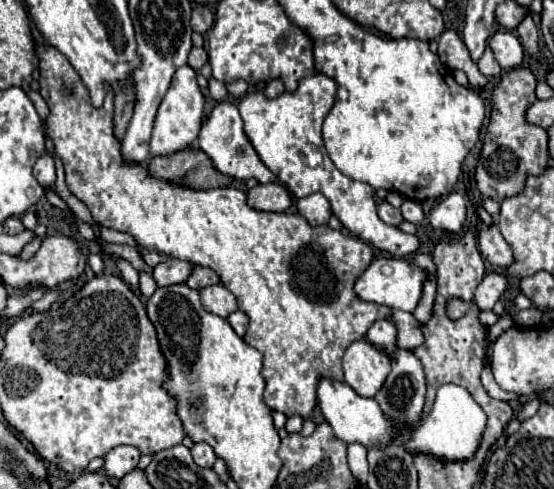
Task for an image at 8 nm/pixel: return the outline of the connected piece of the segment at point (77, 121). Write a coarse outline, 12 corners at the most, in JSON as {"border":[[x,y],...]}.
{"border":[[40,58],[70,192],[138,246],[212,268],[264,400],[310,418],[368,324],[366,242],[126,164],[68,58]]}

